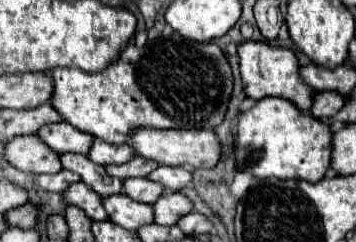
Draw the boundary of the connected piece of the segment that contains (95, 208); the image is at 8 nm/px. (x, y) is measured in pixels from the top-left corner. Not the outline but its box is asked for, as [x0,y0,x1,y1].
[64,181,108,221]

